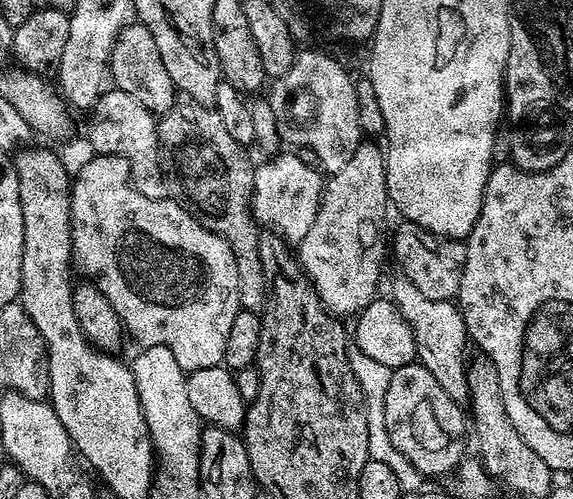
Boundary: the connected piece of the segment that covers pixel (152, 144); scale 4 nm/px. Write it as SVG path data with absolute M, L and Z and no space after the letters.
M112 87L100 94L99 99L92 104L88 117L88 141L92 144L91 152L99 155L118 155L122 159L126 159L126 163L130 163L130 171L132 172L132 185L140 191L142 195L146 195L146 199L165 200L169 196L168 185L164 182L164 173L160 170L160 157L162 161L162 150L160 147L160 136L156 130L158 121L150 111L146 111L146 107L142 107L142 103L138 103L138 99L126 95L126 91Z

